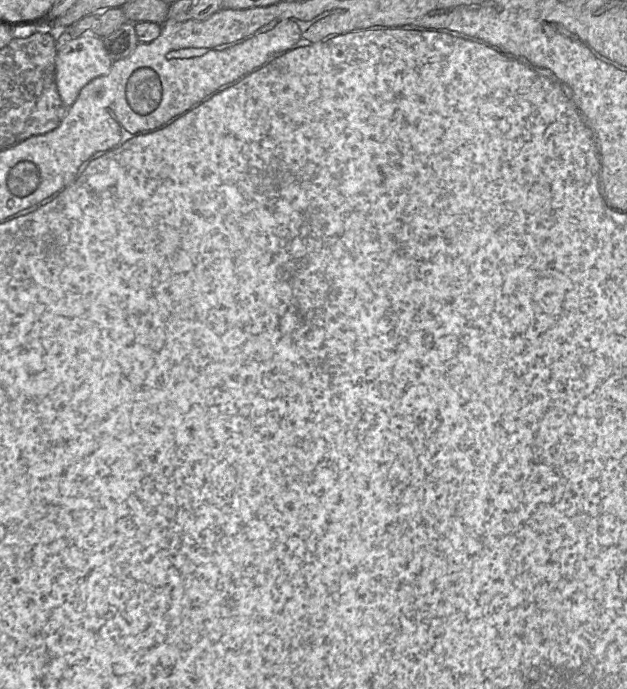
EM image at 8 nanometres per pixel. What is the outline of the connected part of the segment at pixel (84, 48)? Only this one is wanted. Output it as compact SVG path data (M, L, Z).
M92 34L74 36L56 57L56 84L66 106L71 107L82 88L106 75L111 66L103 38Z

